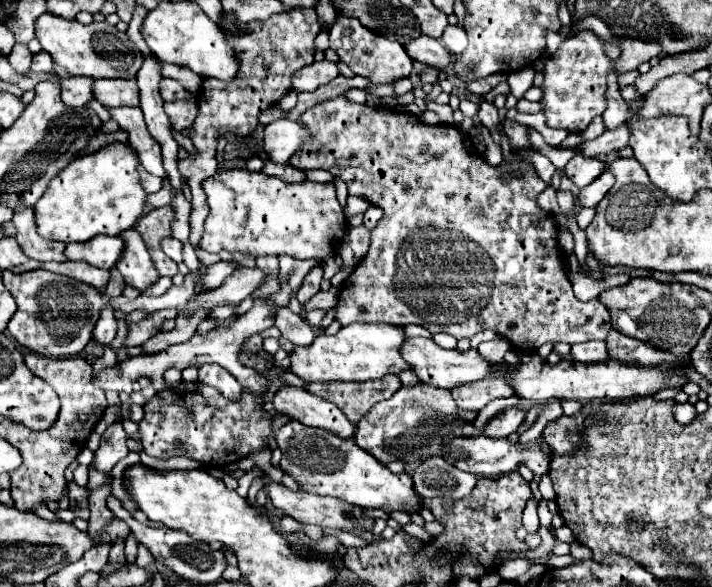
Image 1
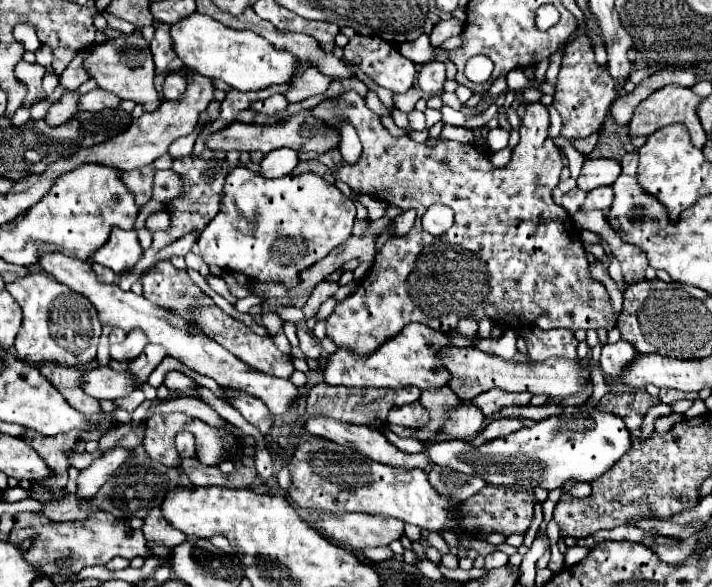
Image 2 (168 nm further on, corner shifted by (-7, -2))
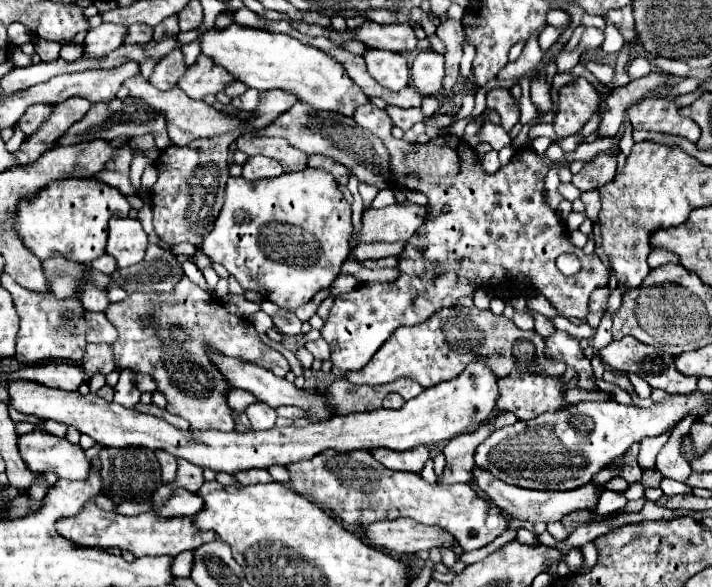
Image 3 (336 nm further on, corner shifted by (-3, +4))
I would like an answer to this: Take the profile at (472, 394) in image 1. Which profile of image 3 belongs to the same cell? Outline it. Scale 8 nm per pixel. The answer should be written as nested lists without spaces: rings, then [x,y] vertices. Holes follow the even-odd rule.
[[[526,339],[519,340],[514,344],[512,353],[514,353],[514,357],[518,361],[518,367],[507,377],[498,379],[498,393],[500,393],[498,401],[496,401],[496,409],[498,411],[512,411],[518,419],[532,419],[532,417],[538,417],[540,413],[546,413],[546,411],[552,413],[556,409],[568,407],[568,403],[562,399],[564,387],[560,385],[558,379],[552,379],[552,377],[534,377],[526,369],[526,363],[529,363],[535,354],[532,342]]]

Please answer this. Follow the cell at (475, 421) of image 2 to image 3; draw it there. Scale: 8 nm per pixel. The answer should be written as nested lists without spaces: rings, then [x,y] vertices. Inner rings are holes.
[[[476,357],[458,377],[444,381],[422,391],[418,397],[406,401],[402,409],[376,409],[376,413],[350,413],[346,417],[330,417],[326,423],[316,423],[304,429],[282,427],[268,431],[182,431],[172,427],[160,417],[138,413],[116,403],[108,403],[102,397],[90,393],[64,393],[40,385],[36,381],[6,381],[8,407],[34,415],[42,421],[58,421],[76,427],[80,433],[90,435],[96,443],[106,447],[148,447],[164,449],[174,457],[182,457],[198,467],[208,467],[214,471],[236,473],[244,469],[268,469],[270,465],[288,465],[302,459],[312,459],[324,449],[350,451],[350,449],[374,449],[388,447],[396,451],[406,451],[418,445],[436,445],[440,441],[450,441],[452,437],[478,429],[494,411],[496,403],[496,375],[486,363],[486,357]]]

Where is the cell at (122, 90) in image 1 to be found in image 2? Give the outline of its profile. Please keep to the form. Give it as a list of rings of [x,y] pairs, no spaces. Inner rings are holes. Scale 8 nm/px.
[[[94,89],[90,93],[80,95],[78,99],[78,109],[80,111],[102,111],[106,107],[116,109],[120,105],[120,99],[116,95],[110,95],[104,89]]]

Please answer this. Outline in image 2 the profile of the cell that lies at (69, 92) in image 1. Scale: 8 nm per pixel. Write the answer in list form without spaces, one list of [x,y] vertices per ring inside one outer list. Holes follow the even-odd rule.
[[[72,91],[72,93],[62,95],[56,103],[52,103],[44,117],[48,127],[58,127],[58,125],[66,123],[70,117],[74,117],[78,111],[78,97],[80,97],[80,93]]]

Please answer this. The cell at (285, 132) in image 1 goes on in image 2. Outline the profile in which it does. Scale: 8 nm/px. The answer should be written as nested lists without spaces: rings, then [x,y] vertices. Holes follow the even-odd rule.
[[[282,147],[282,149],[274,149],[270,153],[264,155],[262,163],[260,163],[260,175],[272,179],[272,177],[284,177],[290,175],[294,171],[294,167],[298,165],[298,153]]]

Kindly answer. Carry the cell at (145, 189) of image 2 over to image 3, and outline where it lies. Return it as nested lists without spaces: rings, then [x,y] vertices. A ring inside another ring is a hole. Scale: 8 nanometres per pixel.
[[[122,145],[122,147],[118,149],[116,157],[106,163],[104,171],[98,173],[96,179],[100,179],[102,183],[106,183],[106,185],[110,185],[110,187],[120,189],[124,195],[136,195],[136,189],[132,187],[130,175],[128,175],[128,171],[130,171],[130,161],[132,161],[132,151],[130,151],[126,145]]]

